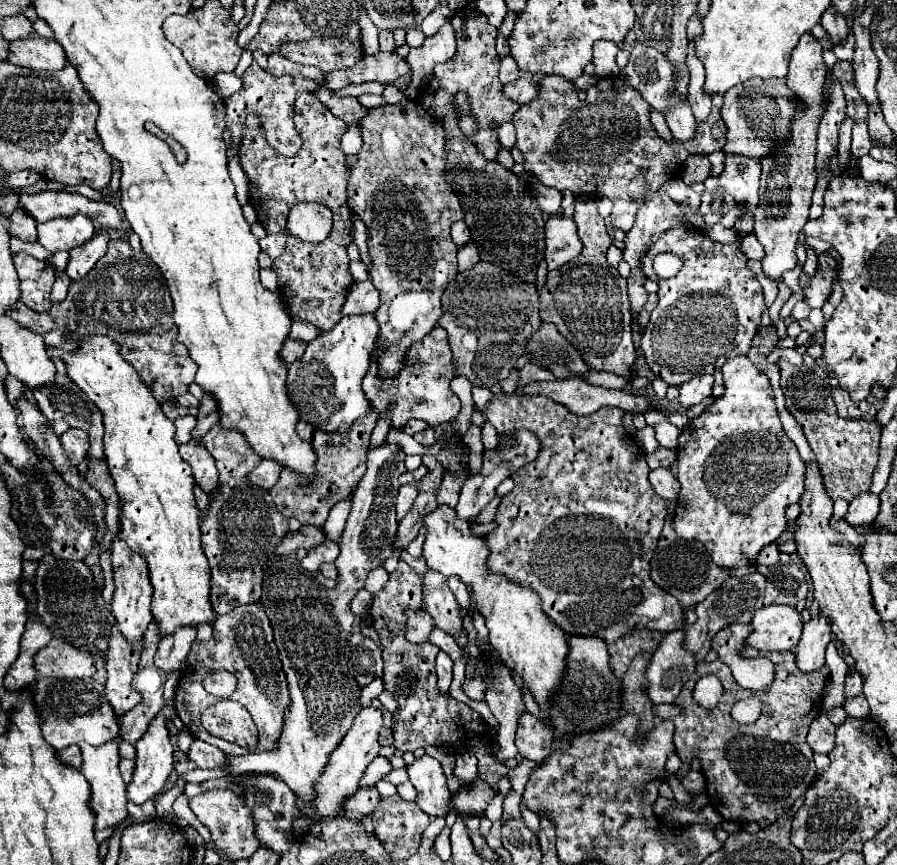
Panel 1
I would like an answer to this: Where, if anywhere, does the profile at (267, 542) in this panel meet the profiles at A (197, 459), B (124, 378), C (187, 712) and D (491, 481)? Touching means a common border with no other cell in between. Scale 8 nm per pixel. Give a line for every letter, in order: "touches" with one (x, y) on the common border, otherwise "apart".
A: touches (215, 466)
B: touches (208, 565)
C: touches (237, 606)
D: apart

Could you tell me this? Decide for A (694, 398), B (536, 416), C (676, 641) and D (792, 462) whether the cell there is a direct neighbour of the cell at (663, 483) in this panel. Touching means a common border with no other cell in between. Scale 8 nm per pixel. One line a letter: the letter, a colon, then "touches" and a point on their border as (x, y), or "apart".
A: apart
B: touches (654, 490)
C: apart
D: touches (679, 489)

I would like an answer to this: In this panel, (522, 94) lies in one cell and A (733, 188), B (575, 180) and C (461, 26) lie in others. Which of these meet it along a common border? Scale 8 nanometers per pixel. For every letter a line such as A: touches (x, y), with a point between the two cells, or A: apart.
A: apart
B: touches (537, 94)
C: touches (509, 97)

